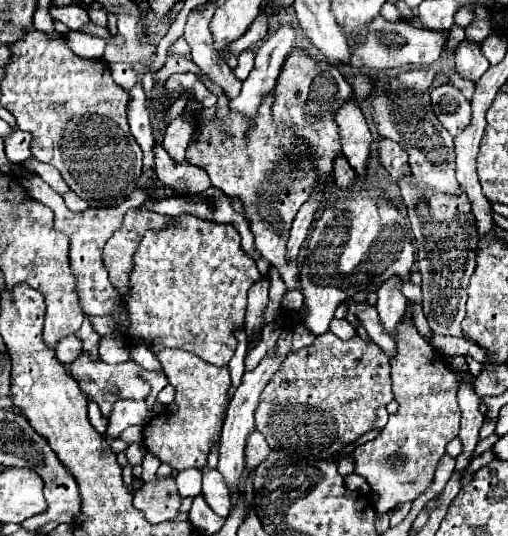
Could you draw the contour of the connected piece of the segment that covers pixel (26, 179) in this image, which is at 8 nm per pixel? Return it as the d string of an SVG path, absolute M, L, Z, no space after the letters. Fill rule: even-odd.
M23 173L23 177L19 181L21 181L21 187L27 191L29 197L33 197L35 201L47 205L55 213L55 229L65 233L71 239L71 249L69 249L71 269L73 269L73 273L77 273L77 293L79 293L79 301L81 301L81 305L85 309L85 315L111 315L115 311L115 307L121 305L121 295L109 283L109 277L107 277L103 261L101 261L101 249L105 247L105 243L113 235L113 231L121 225L123 215L127 213L127 209L141 207L147 201L145 189L133 191L119 205L113 205L113 207L89 207L89 209L77 213L77 211L67 209L65 203L63 203L63 197L59 193L55 193L39 175Z

